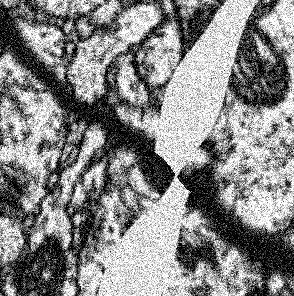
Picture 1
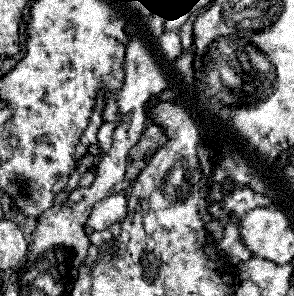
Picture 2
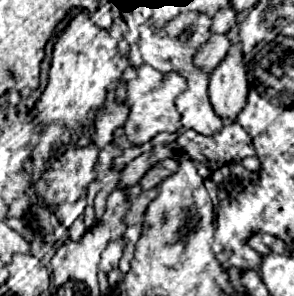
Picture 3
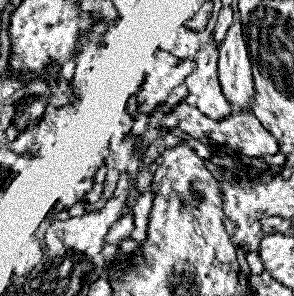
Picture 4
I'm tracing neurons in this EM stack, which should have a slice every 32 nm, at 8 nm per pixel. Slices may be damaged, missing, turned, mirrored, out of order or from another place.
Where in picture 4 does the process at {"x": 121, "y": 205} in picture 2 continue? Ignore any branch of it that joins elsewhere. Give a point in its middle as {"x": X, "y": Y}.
{"x": 121, "y": 229}

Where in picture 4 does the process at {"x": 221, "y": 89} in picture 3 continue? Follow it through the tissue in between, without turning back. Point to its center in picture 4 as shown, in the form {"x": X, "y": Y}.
{"x": 234, "y": 65}

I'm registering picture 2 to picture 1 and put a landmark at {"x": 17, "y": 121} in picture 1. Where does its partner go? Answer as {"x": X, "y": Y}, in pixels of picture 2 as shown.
{"x": 27, "y": 131}

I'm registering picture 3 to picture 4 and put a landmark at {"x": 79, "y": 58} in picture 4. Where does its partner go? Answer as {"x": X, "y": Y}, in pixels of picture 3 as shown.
{"x": 103, "y": 105}

